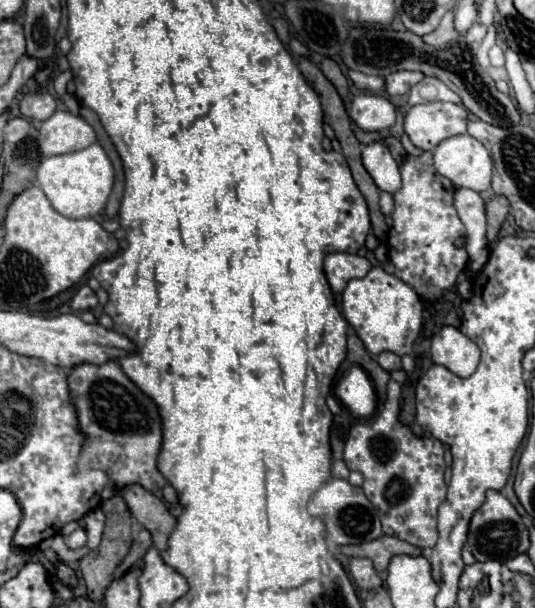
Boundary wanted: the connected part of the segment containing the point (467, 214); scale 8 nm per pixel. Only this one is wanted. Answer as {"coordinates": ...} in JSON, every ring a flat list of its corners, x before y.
{"coordinates":[[458,188,454,194,454,204,462,224,486,224,486,204,478,192]]}

